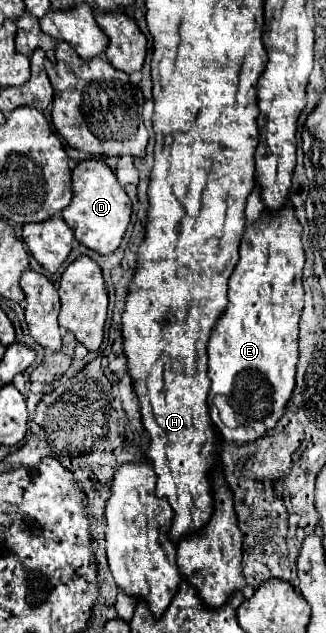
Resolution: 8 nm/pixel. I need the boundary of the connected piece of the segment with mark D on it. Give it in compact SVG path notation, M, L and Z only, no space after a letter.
M83 160L73 170L73 200L71 206L63 210L61 218L75 232L75 238L81 244L101 256L109 256L119 248L129 226L131 200L103 160Z

